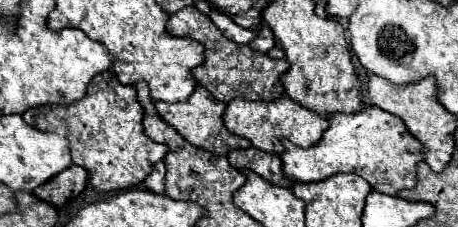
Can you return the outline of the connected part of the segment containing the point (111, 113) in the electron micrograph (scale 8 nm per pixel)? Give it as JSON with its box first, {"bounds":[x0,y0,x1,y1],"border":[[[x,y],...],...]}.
{"bounds":[23,71,169,191],"border":[[[113,71],[95,75],[81,101],[69,107],[33,107],[23,113],[23,119],[39,131],[51,131],[69,139],[73,163],[89,171],[87,181],[97,191],[115,191],[139,185],[149,175],[153,163],[161,161],[169,151],[165,145],[151,141],[143,133],[143,109],[137,101],[135,87],[121,85]]]}

